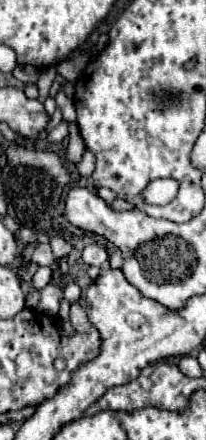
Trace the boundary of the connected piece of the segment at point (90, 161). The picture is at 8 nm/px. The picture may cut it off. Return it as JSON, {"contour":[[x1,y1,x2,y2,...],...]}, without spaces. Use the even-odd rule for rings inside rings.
{"contour":[[86,151,84,153,84,157,82,157,82,161,76,165,76,169,78,169,78,173,82,175,82,177,90,177,92,175,92,171,94,171,94,155,90,153,90,151]]}

